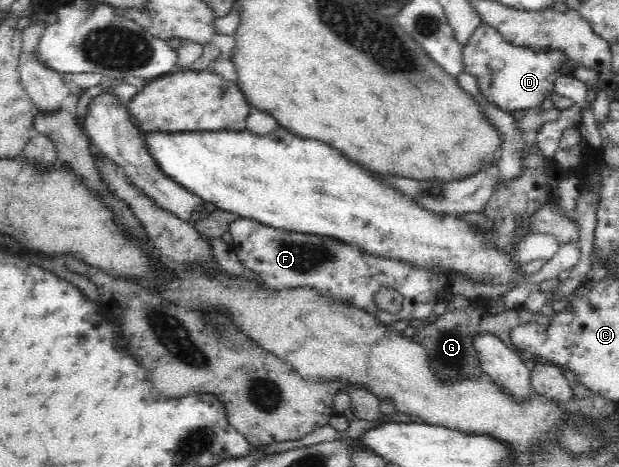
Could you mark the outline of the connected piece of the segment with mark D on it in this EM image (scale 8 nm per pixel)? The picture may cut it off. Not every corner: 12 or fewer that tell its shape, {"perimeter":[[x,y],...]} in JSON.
{"perimeter":[[482,22],[463,71],[500,110],[540,106],[555,91],[557,50],[512,45]]}

